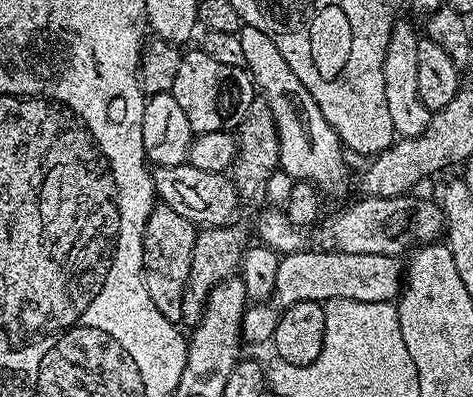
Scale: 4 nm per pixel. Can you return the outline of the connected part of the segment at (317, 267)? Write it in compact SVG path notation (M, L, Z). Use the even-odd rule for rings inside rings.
M334 249L318 250L286 252L280 258L269 303L248 306L243 315L242 331L246 342L270 342L274 338L281 311L293 304L300 304L301 301L327 303L332 299L345 299L365 304L381 304L394 302L402 292L405 265L398 256L345 254Z

